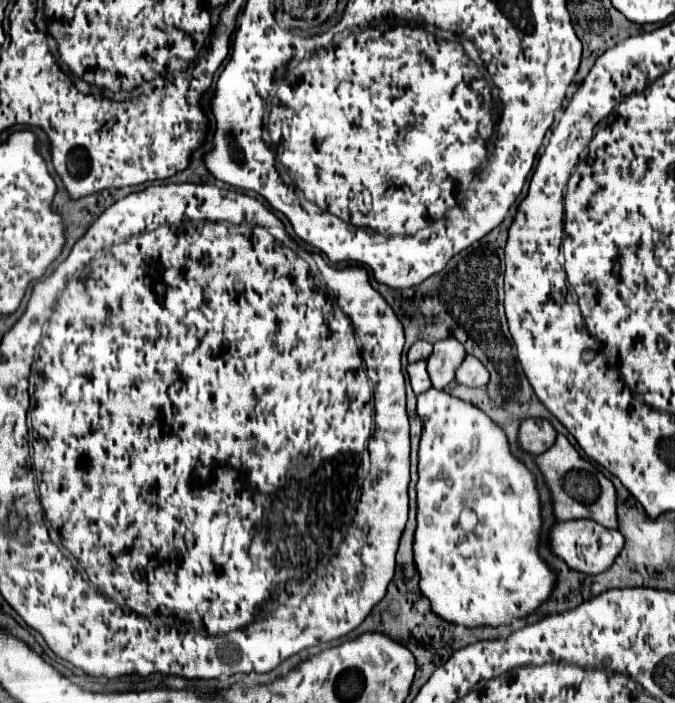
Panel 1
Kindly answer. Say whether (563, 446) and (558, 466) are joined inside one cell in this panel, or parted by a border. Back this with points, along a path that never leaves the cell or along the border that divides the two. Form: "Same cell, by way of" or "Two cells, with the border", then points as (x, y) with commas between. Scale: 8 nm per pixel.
Same cell, by way of (560, 456)

